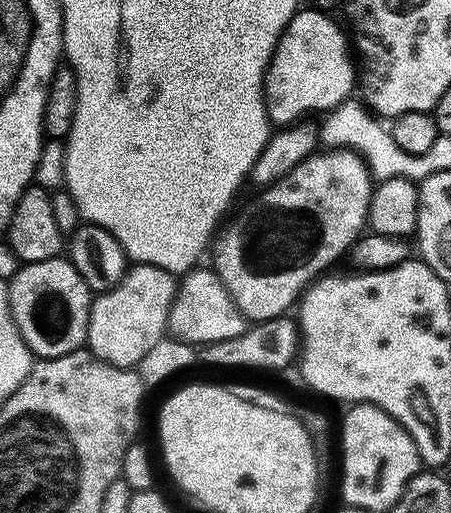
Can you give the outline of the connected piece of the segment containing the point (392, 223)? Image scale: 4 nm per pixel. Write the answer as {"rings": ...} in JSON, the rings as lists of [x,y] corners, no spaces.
{"rings":[[[322,150],[320,153],[316,153],[310,156],[309,159],[303,161],[294,169],[289,176],[283,180],[279,180],[278,183],[272,187],[264,188],[260,192],[261,195],[249,208],[246,209],[245,215],[241,215],[229,228],[226,226],[224,230],[216,236],[215,250],[212,252],[213,263],[217,276],[223,281],[223,285],[227,289],[227,293],[231,293],[231,297],[235,301],[235,305],[246,317],[246,320],[252,321],[254,324],[261,324],[265,322],[271,322],[273,319],[278,319],[284,316],[286,313],[292,312],[291,309],[295,307],[295,304],[300,300],[301,296],[305,294],[307,288],[318,277],[324,276],[326,272],[333,267],[341,258],[348,256],[352,252],[353,248],[357,246],[359,240],[366,234],[369,221],[371,223],[370,230],[379,236],[395,236],[397,238],[410,238],[414,236],[418,227],[418,215],[419,215],[419,195],[420,188],[414,181],[409,181],[405,178],[397,178],[393,180],[387,180],[382,182],[377,188],[379,188],[373,195],[373,185],[375,186],[375,178],[369,169],[368,164],[360,155],[351,150]]]}

